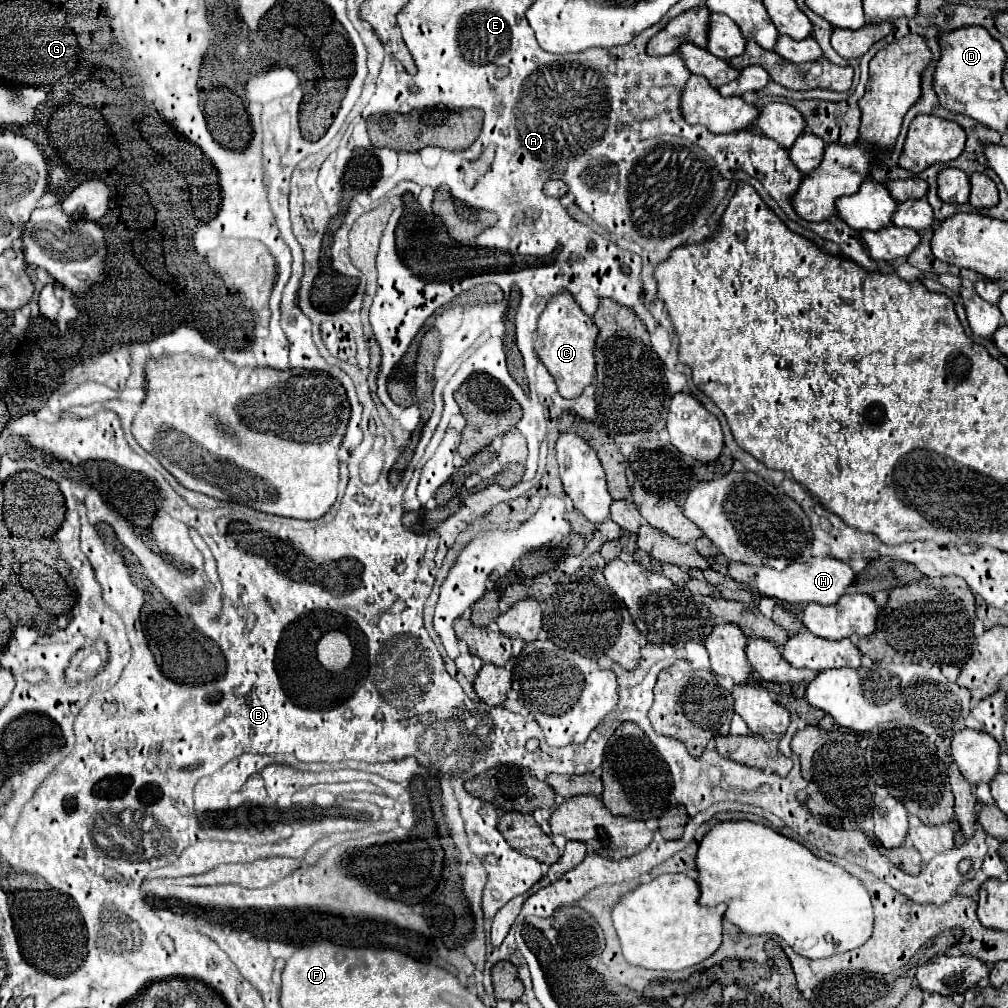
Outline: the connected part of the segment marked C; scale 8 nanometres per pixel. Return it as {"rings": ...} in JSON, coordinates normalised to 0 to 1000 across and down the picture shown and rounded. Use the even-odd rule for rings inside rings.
{"rings":[[[564,290],[549,294],[535,315],[531,349],[551,375],[555,391],[559,395],[574,395],[576,389],[590,379],[590,335],[592,323],[584,313],[578,312],[574,302]]]}

